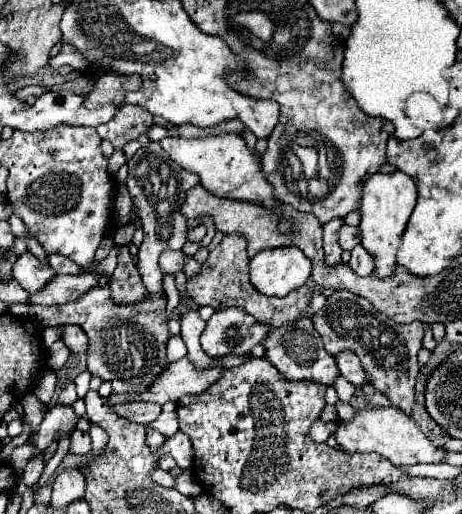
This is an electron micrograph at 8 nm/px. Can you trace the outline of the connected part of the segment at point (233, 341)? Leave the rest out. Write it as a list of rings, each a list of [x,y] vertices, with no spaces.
[[[228,307],[216,311],[200,337],[206,355],[248,355],[254,345],[260,345],[268,333],[268,325],[256,323],[242,309]]]

